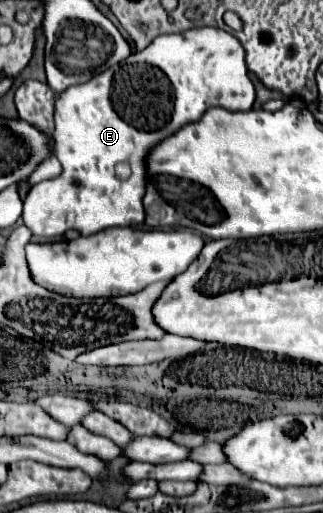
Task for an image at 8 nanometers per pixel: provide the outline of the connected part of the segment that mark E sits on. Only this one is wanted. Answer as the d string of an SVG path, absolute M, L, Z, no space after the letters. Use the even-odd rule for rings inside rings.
M198 27L198 29L190 29L190 31L184 31L184 33L178 33L178 35L160 35L156 37L144 51L138 51L138 53L132 53L128 59L124 59L122 63L114 65L112 69L106 69L104 73L96 75L92 81L86 81L82 85L74 85L70 89L64 89L62 93L58 93L58 99L56 99L56 129L54 129L54 141L56 141L56 157L58 161L62 163L62 175L56 177L56 179L50 179L50 181L42 181L40 185L34 185L30 189L30 193L26 195L24 199L24 213L22 213L22 221L24 225L32 231L34 237L60 237L64 235L68 229L76 229L80 231L82 235L90 235L90 233L98 233L102 229L108 229L108 227L136 227L136 225L142 225L144 223L144 207L142 207L142 197L144 197L144 177L146 177L146 155L148 151L160 143L162 139L166 139L168 135L172 135L174 131L178 131L180 127L192 123L192 121L198 121L204 111L208 107L224 107L228 111L248 111L252 109L252 103L254 103L254 85L248 77L248 69L246 69L246 63L244 63L244 49L240 45L240 41L222 31L222 29L216 29L216 27Z

